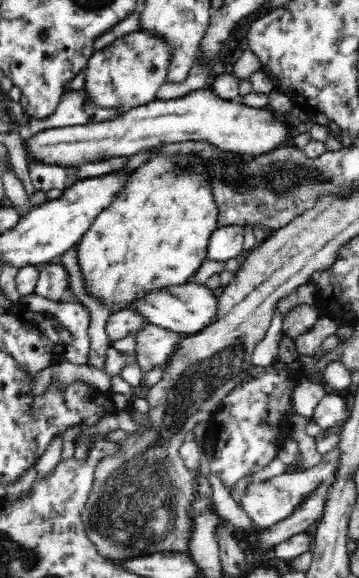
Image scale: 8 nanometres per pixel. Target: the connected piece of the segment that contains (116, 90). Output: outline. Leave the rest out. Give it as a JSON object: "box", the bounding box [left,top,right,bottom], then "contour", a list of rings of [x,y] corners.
{"box":[83,30,170,110],"contour":[[[140,30],[130,32],[90,56],[83,93],[104,109],[124,110],[150,103],[157,99],[158,87],[166,82],[168,59],[170,48],[166,40]]]}

